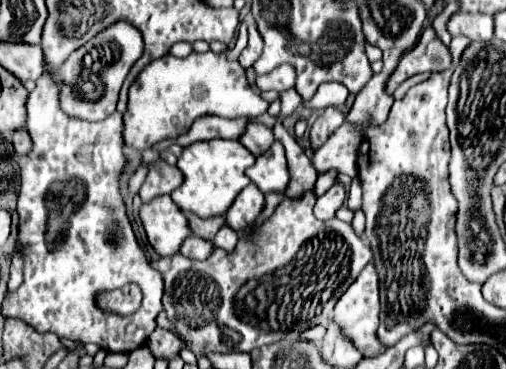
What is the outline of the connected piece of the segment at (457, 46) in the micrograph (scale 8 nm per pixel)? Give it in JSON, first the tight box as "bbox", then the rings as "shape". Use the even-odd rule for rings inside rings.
{"bbox":[449,34,471,66],"shape":[[[459,34],[459,36],[455,36],[455,38],[451,40],[449,48],[451,48],[451,54],[453,54],[453,62],[455,62],[455,66],[459,64],[459,60],[461,60],[461,54],[463,54],[465,46],[469,46],[469,44],[471,44],[471,40],[469,40],[467,36],[463,36],[463,34]]]}

